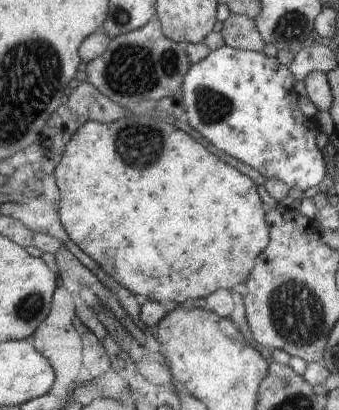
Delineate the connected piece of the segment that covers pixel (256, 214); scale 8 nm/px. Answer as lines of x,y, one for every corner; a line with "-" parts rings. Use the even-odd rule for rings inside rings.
132,115
114,123
91,121
84,124
68,144
67,151
55,171
55,178
61,194
61,203
58,210
62,225
66,228
70,238
86,254
94,258
109,276
118,280
119,284
122,284
125,288
130,288
130,291
134,294
144,294
146,298
142,296
142,299
157,301
158,303
169,300
182,304
186,300
206,299
208,294
212,294
214,290
230,290
236,284
244,283
244,280
247,280
246,276
250,274
254,260
258,257
258,254
262,253
269,242
265,213
256,192
255,182
246,178
244,174
228,166
228,164
224,164
222,160
218,160
202,144
198,144
190,136
186,136
186,132
182,132
176,126
172,126
172,124
168,124
160,118
154,118
154,116

